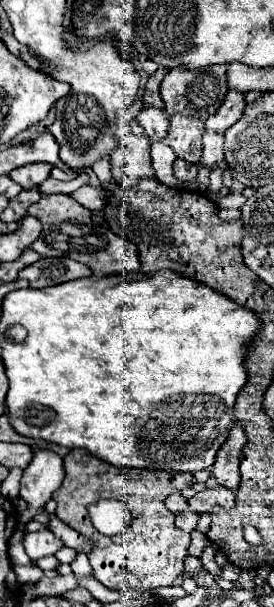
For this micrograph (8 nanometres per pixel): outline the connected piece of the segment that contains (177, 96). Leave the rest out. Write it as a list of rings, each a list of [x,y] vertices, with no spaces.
[[[211,65],[205,69],[189,71],[189,69],[173,69],[165,75],[161,83],[161,99],[165,103],[165,113],[171,117],[175,113],[185,117],[207,119],[211,113],[221,107],[227,93],[227,65]]]

